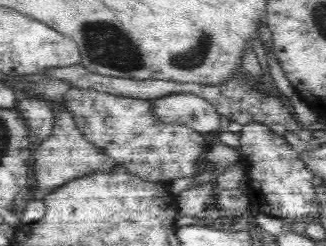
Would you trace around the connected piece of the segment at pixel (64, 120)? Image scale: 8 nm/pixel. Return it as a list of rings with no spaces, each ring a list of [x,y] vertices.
[[[68,111],[55,114],[52,134],[47,135],[44,142],[34,152],[35,176],[38,187],[46,192],[46,188],[62,187],[70,180],[90,176],[96,172],[110,174],[114,172],[114,160],[110,160],[106,154],[102,154],[96,146],[92,146],[80,130],[76,128],[75,121]]]

